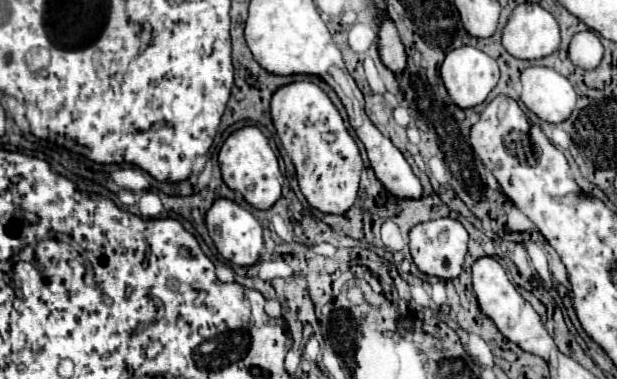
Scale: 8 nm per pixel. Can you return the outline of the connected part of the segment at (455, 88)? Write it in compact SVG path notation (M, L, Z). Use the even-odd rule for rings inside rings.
M474 46L456 48L450 54L446 54L442 62L442 80L446 84L446 90L452 102L464 110L482 104L486 96L492 92L492 88L498 84L498 78L500 78L500 70L498 70L496 60Z

